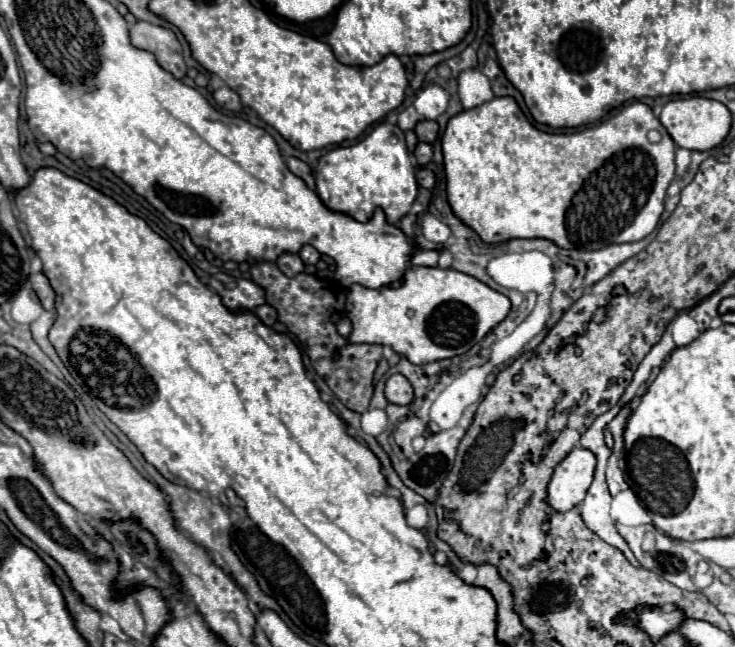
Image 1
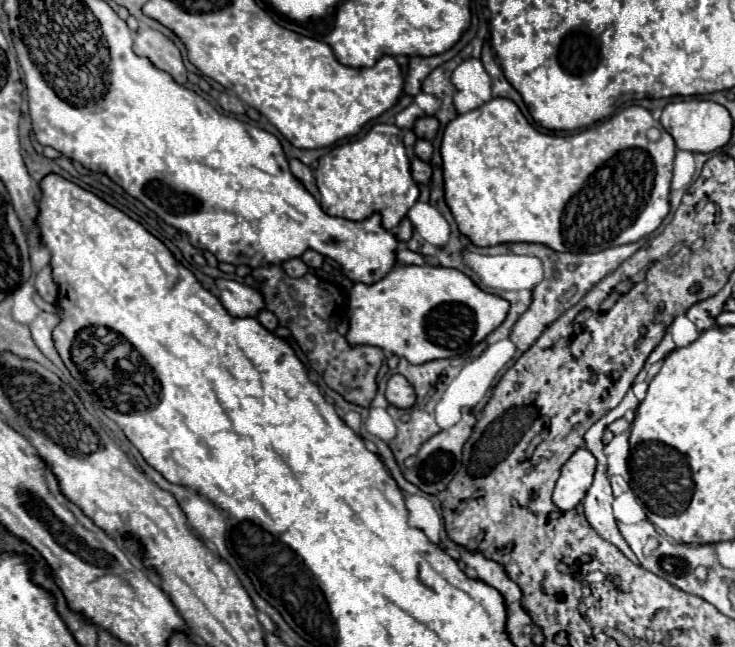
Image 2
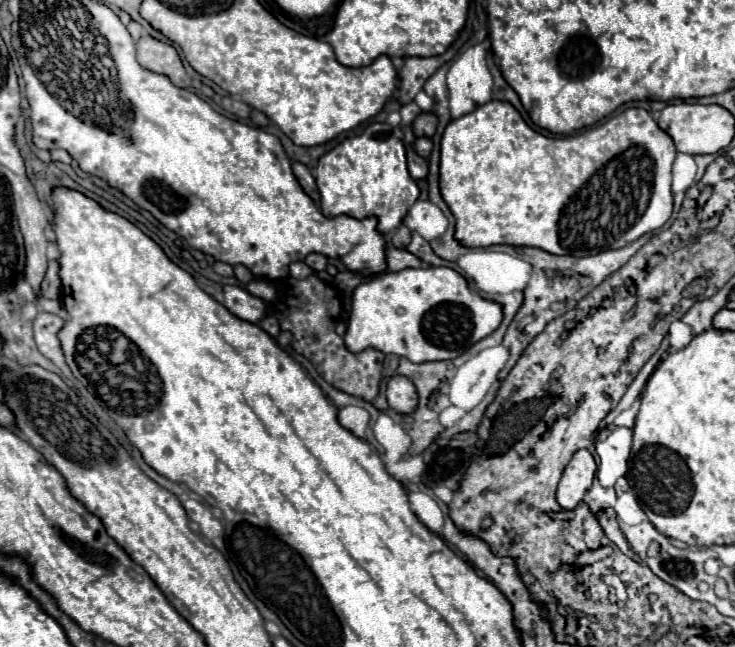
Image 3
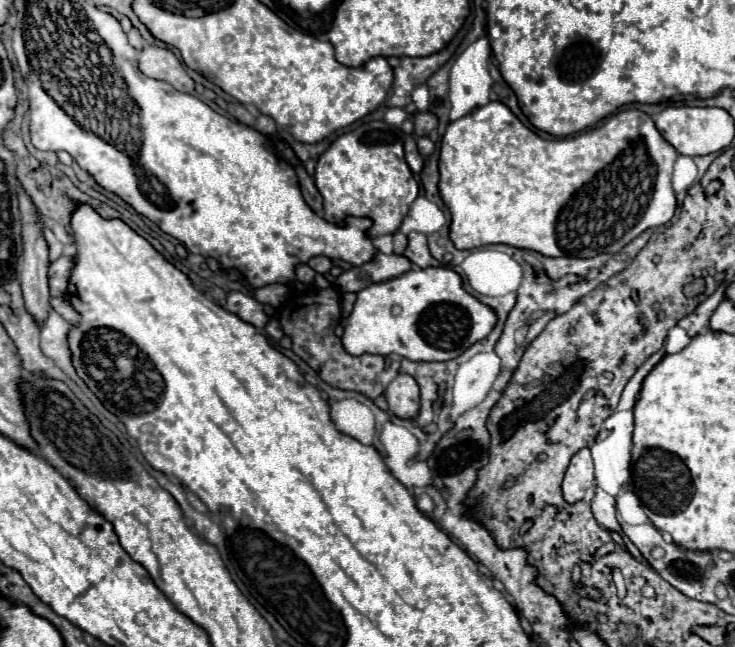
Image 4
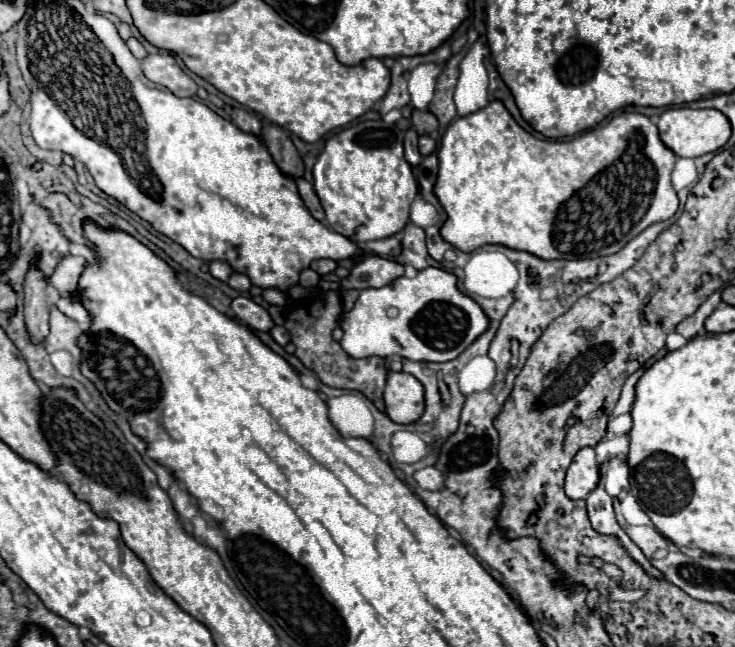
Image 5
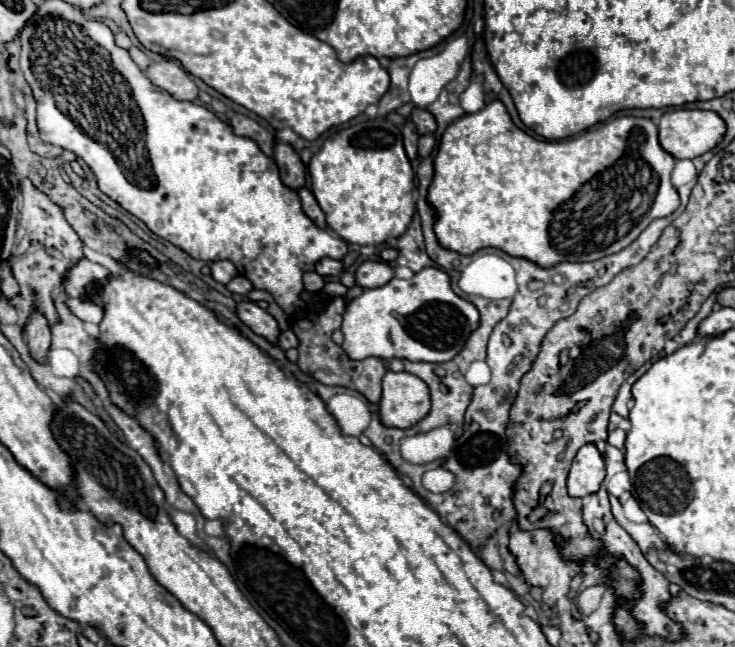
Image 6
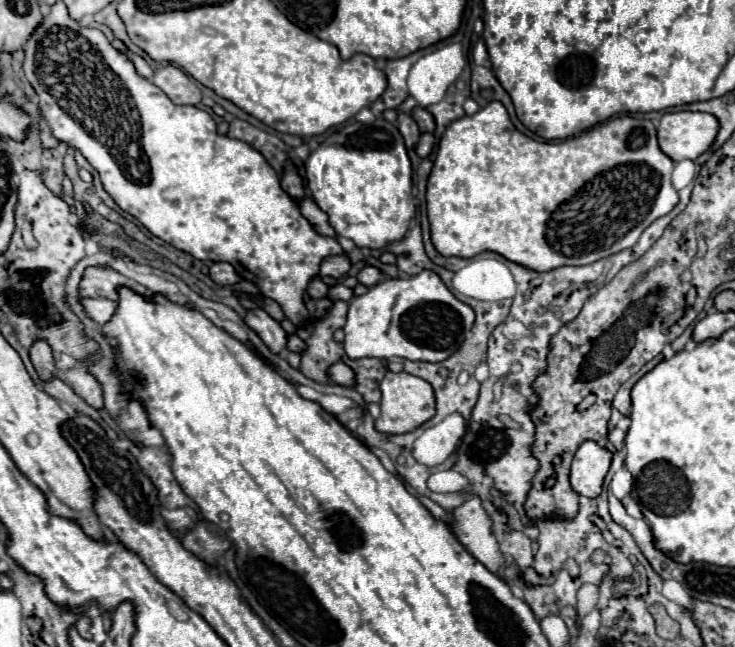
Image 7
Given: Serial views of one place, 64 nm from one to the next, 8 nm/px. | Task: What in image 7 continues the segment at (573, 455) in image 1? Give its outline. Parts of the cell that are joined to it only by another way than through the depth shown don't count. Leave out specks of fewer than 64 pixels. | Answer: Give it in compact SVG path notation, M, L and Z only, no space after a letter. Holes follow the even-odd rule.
M584 442L572 462L570 486L576 494L596 498L602 492L604 476L610 468L612 452L600 448L596 442Z

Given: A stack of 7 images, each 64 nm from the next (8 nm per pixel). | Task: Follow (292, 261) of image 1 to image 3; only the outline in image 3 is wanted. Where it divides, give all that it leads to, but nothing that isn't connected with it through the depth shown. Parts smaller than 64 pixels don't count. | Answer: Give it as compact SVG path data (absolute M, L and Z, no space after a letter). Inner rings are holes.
M292 262L288 266L288 272L292 278L308 278L312 274L312 270L304 262Z

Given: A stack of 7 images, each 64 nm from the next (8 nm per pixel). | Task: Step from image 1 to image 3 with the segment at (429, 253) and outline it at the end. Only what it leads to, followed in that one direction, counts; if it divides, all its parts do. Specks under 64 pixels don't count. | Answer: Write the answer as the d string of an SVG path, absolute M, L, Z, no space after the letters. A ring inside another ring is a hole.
M394 246L388 248L386 260L388 260L388 270L392 270L392 272L404 270L404 268L422 268L424 266L424 262L418 256L414 256L412 252L408 252L404 248L394 248Z

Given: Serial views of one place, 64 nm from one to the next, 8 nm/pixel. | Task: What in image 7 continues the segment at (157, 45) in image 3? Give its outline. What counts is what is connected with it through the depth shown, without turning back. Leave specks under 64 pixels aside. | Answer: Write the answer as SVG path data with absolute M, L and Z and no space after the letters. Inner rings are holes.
M174 64L154 70L152 84L156 84L174 104L200 104L202 94L194 80Z

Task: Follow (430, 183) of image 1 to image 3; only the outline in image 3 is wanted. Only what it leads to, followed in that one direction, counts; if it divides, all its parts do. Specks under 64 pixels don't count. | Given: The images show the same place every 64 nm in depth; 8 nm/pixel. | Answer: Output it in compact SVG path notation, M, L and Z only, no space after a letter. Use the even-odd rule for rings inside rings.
M408 152L408 170L412 172L414 180L424 180L428 176L428 162L416 152Z

